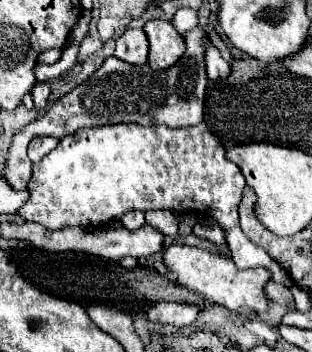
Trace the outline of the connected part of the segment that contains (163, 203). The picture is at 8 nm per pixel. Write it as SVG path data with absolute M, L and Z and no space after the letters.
M120 123L80 129L64 137L48 157L32 165L30 197L18 215L46 229L64 229L104 227L118 221L128 209L170 209L174 213L194 209L224 227L232 261L238 269L266 267L274 283L292 287L294 281L284 269L264 249L254 245L238 225L238 205L244 187L246 181L238 165L224 157L224 147L204 123L184 129Z

